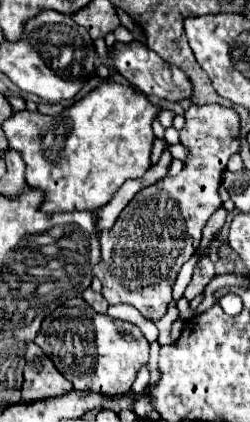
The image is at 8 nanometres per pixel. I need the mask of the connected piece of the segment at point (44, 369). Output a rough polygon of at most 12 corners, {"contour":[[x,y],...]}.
{"contour":[[43,352],[25,366],[23,402],[69,392],[73,384]]}

